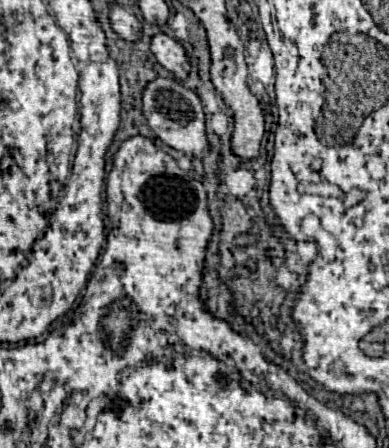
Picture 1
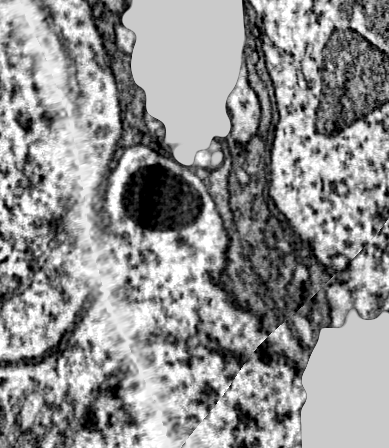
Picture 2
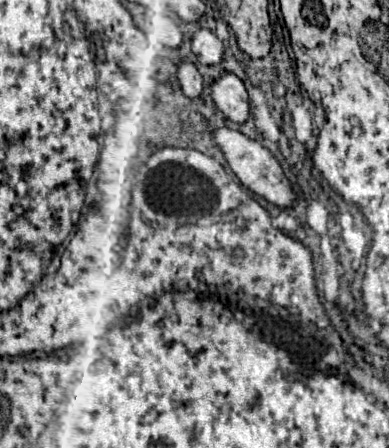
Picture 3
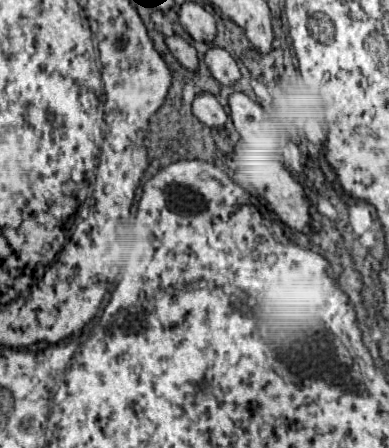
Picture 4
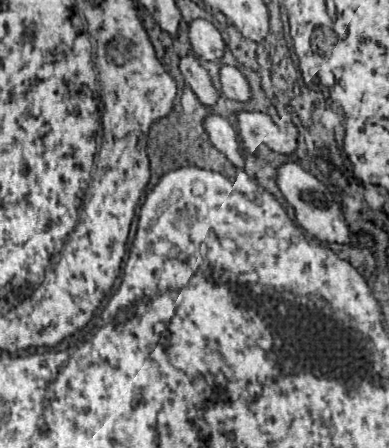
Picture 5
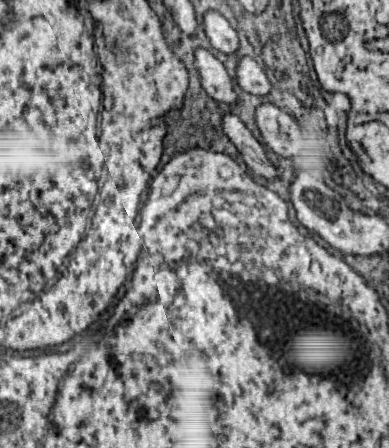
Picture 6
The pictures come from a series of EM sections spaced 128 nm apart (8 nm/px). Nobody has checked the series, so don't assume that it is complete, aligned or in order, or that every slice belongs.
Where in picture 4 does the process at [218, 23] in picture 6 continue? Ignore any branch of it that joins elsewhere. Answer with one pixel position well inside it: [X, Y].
[202, 25]

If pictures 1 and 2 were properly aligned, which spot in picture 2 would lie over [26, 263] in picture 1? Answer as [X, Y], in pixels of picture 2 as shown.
[21, 278]

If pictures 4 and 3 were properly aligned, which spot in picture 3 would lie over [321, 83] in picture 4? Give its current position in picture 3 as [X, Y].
[322, 75]

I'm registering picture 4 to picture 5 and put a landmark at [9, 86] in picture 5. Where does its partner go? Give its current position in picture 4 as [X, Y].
[14, 79]

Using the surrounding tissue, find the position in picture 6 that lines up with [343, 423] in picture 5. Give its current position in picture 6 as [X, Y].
[333, 419]

